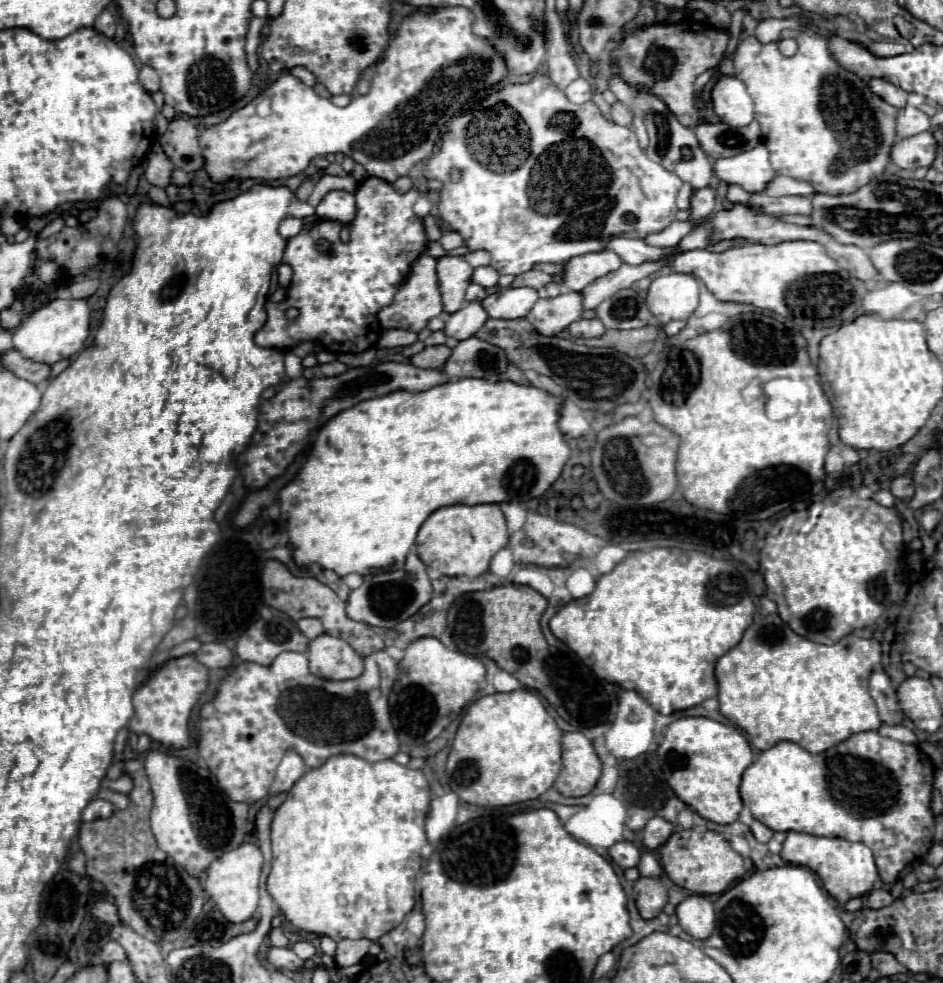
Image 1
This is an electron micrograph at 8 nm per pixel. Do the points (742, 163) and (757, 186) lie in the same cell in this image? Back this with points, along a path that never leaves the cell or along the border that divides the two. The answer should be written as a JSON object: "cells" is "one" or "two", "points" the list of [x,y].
{"cells":"one","points":[[756,170]]}

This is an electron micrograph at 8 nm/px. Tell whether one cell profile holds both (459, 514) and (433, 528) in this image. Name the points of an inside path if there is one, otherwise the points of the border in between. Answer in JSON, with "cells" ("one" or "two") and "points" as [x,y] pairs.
{"cells":"one","points":[[433,520]]}

